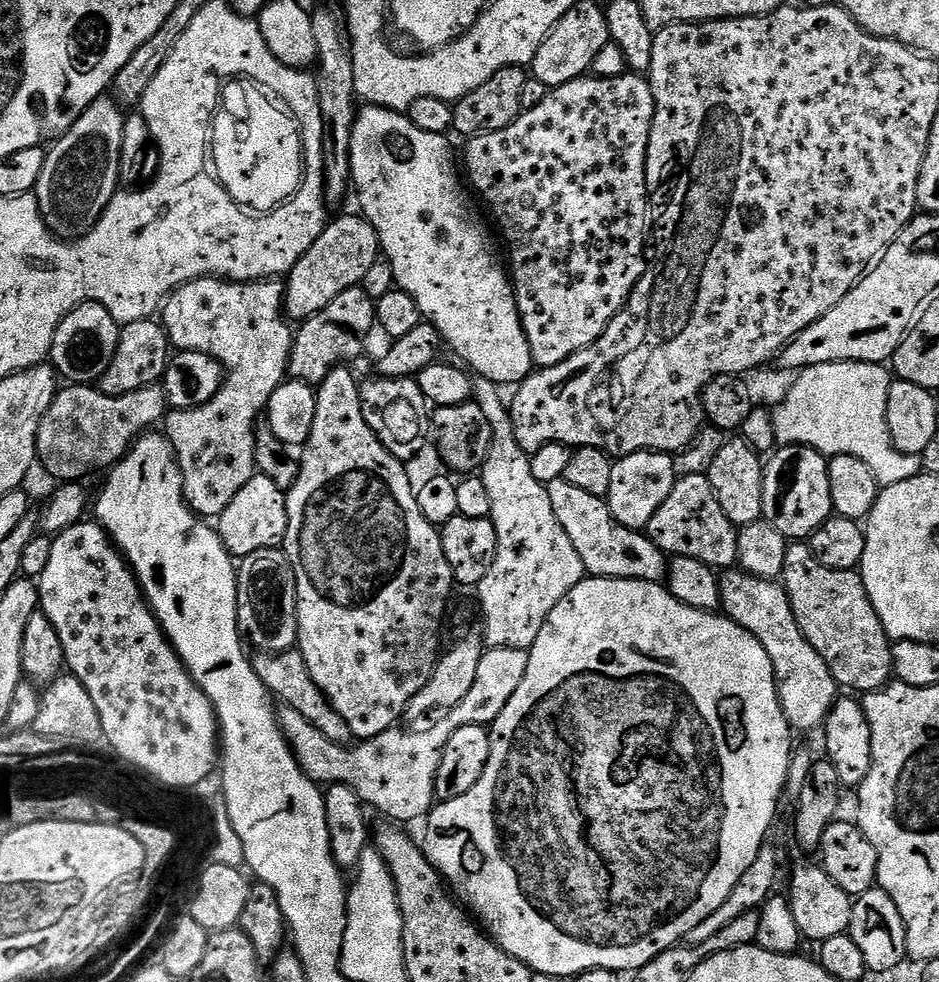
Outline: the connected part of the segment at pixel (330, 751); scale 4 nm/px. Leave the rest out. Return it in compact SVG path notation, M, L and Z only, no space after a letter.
M488 648L482 662L478 662L478 678L474 678L474 686L470 686L466 698L462 698L458 706L447 709L433 728L424 728L421 732L403 732L403 727L397 726L378 734L373 740L345 746L330 742L330 738L326 738L322 730L310 726L310 722L306 722L298 710L285 707L278 712L280 728L300 768L317 784L348 785L369 809L377 808L382 815L392 819L389 821L423 821L438 800L438 768L450 738L456 730L462 730L462 726L491 726L498 714L506 710L510 698L514 698L514 690L518 690L522 678L526 678L527 665L528 652L525 650Z

